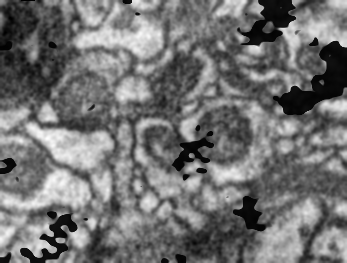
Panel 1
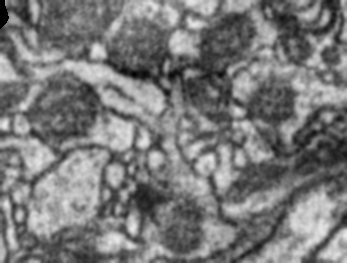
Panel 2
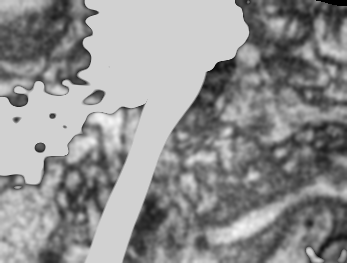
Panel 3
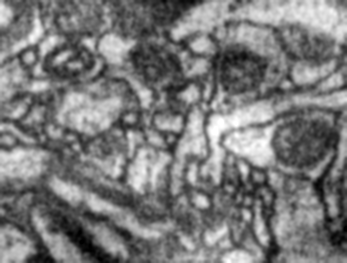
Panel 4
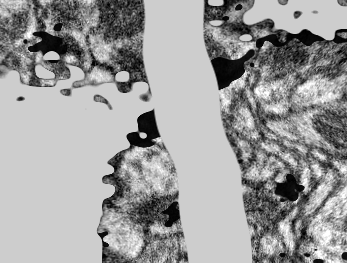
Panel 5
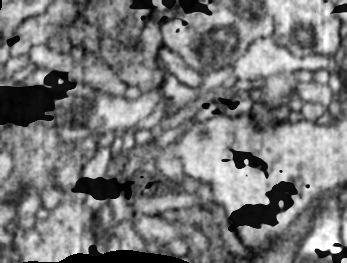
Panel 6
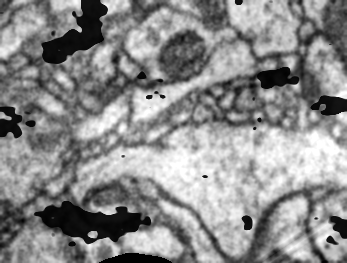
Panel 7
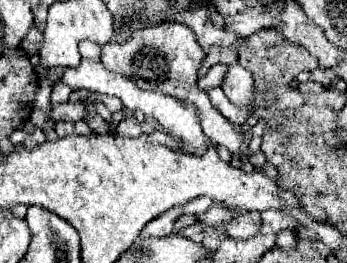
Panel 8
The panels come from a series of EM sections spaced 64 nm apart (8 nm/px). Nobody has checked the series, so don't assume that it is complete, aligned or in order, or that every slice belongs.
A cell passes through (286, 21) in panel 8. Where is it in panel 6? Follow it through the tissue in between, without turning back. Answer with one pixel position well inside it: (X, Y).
(39, 30)

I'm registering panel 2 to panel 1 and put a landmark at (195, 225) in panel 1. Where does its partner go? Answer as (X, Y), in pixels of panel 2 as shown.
(231, 184)

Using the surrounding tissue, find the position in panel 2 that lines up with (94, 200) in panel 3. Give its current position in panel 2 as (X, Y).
(137, 186)

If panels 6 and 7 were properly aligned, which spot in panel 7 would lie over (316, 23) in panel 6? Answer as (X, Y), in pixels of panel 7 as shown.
(277, 28)

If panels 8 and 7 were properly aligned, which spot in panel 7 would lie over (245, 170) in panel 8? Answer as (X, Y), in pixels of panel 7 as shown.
(89, 154)

